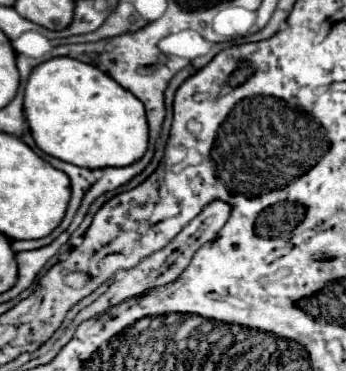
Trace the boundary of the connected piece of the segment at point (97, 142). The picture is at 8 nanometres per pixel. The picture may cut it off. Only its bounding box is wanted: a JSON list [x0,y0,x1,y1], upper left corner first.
[25,57,149,169]

